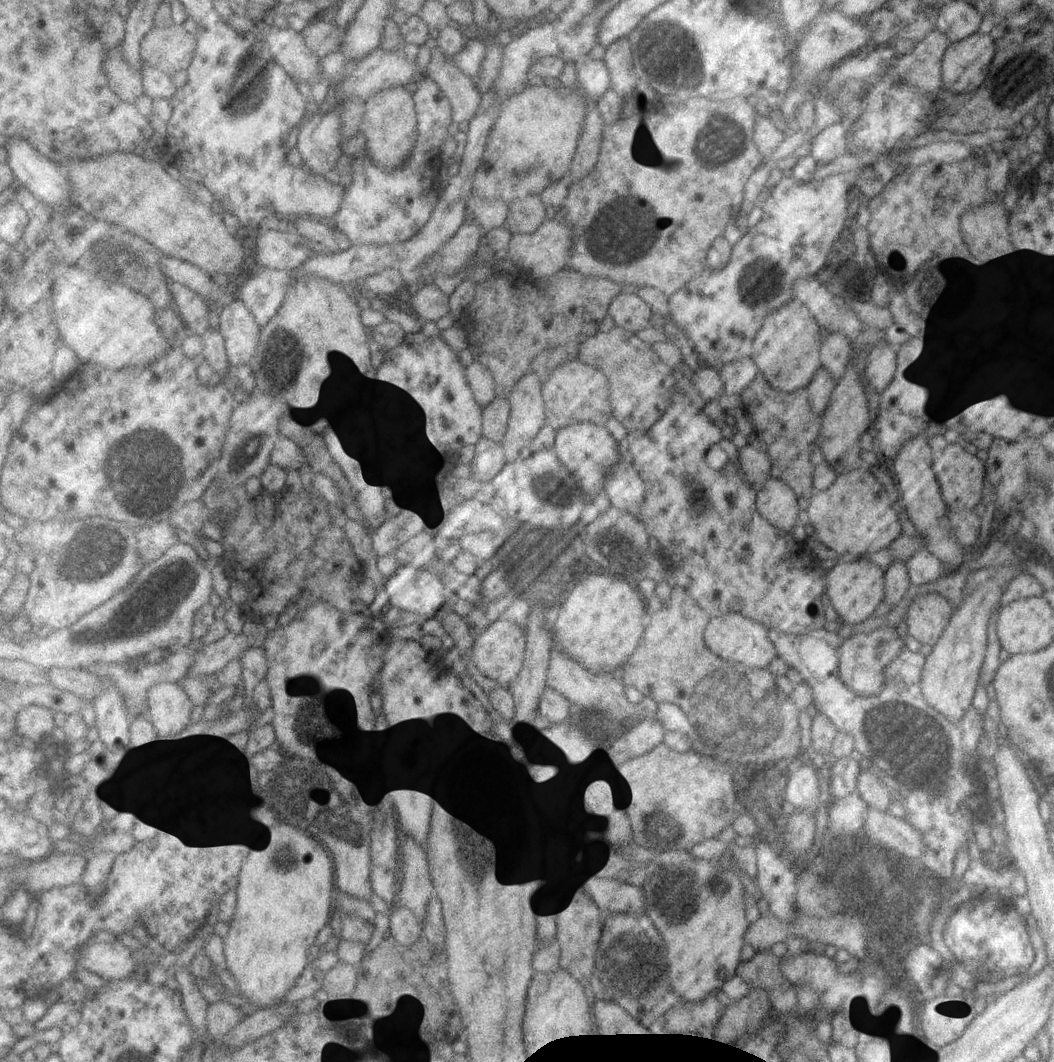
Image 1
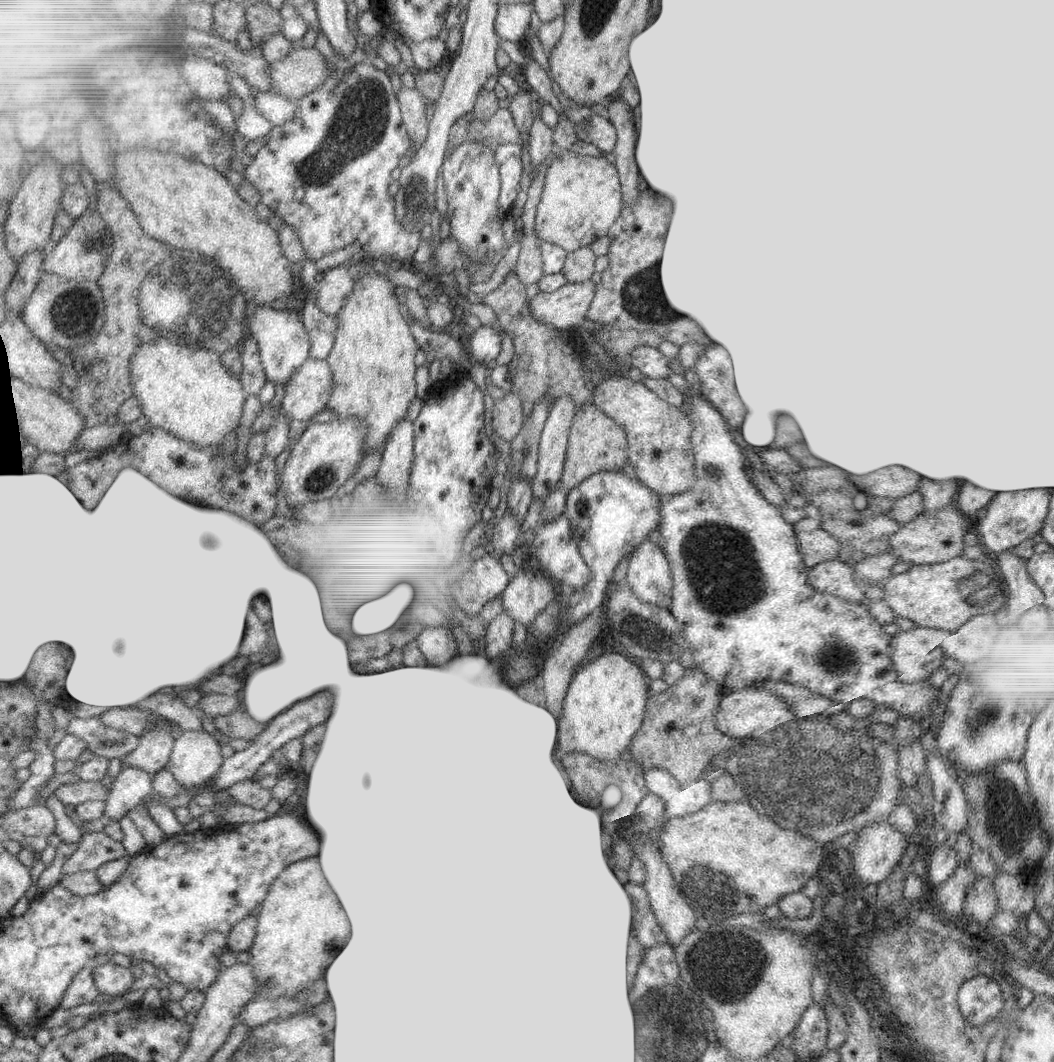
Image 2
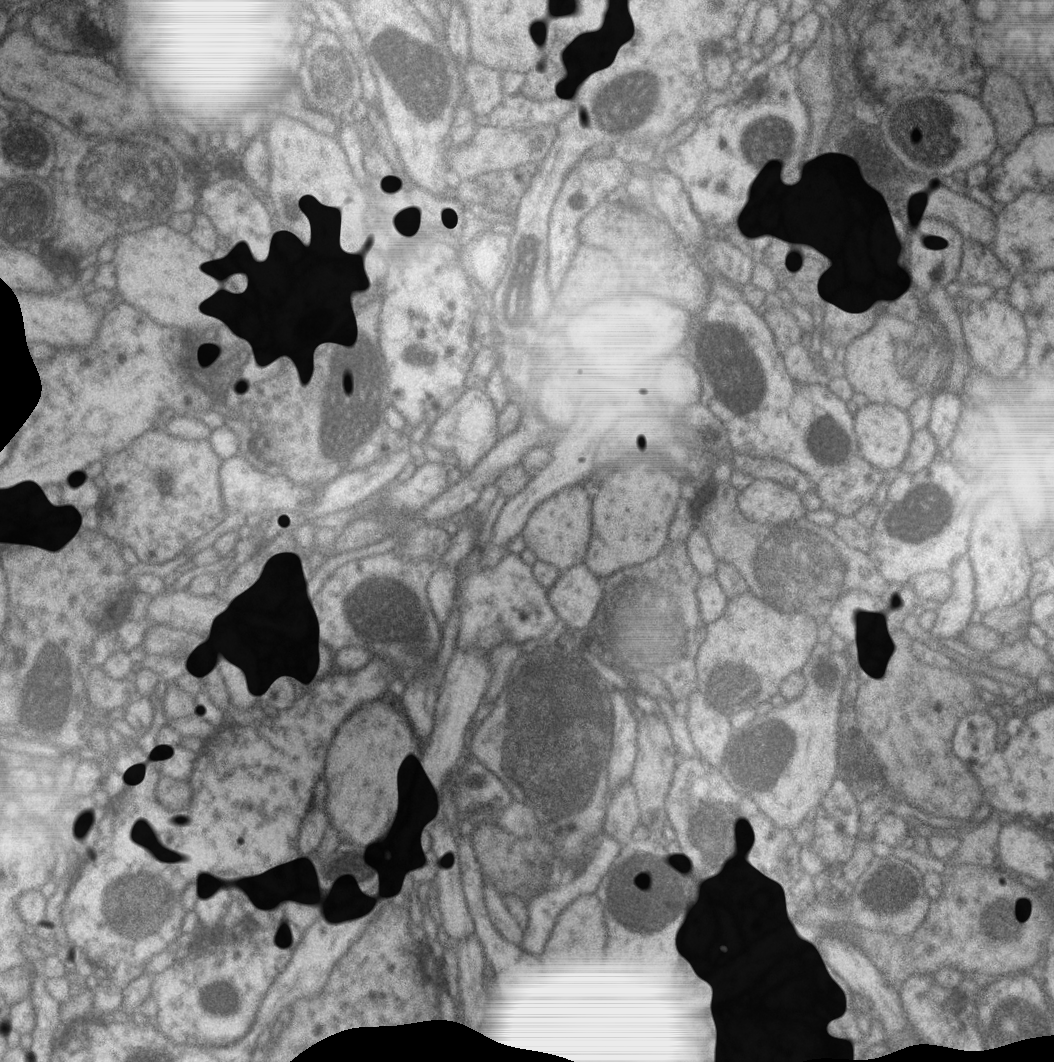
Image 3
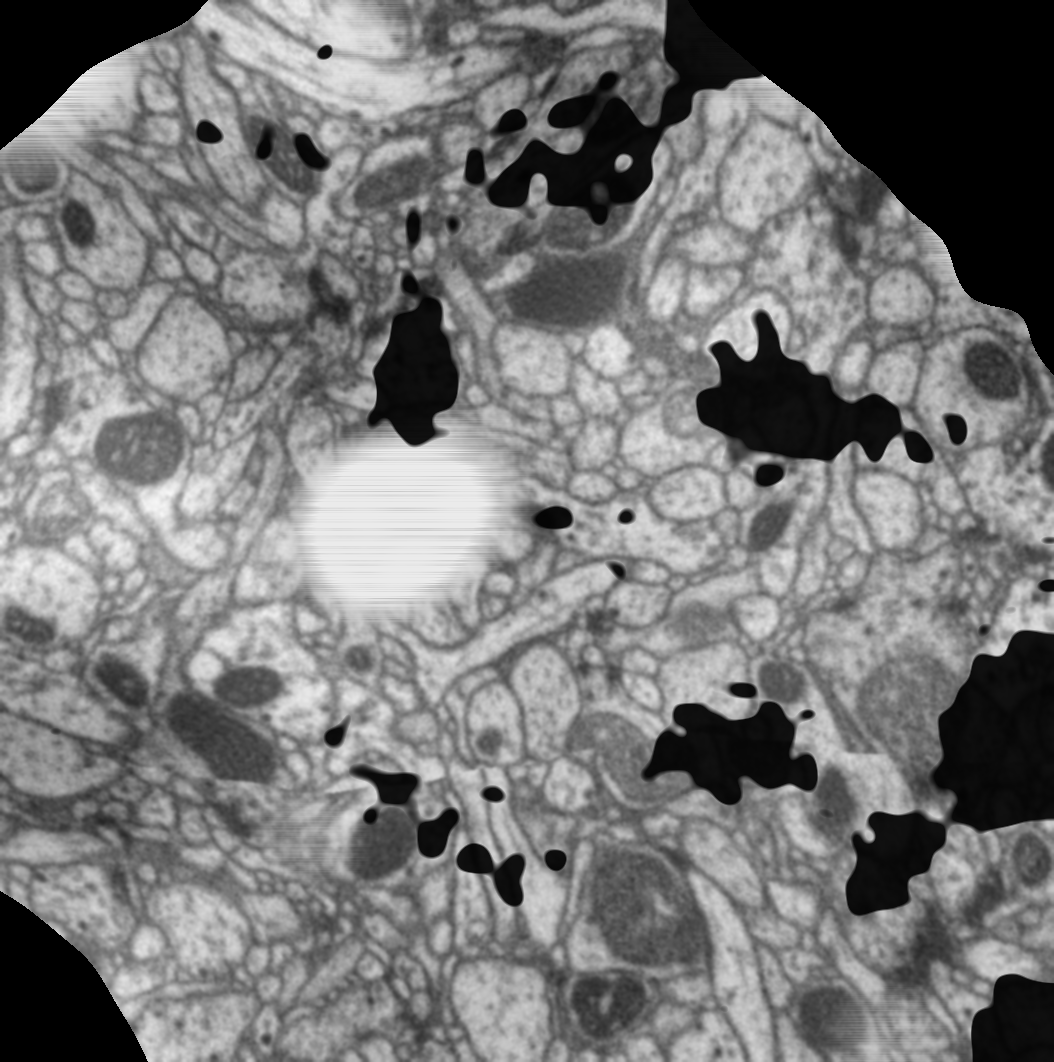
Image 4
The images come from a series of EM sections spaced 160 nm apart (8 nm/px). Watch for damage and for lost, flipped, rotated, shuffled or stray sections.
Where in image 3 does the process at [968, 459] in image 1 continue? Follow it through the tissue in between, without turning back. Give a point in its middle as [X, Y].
[995, 334]

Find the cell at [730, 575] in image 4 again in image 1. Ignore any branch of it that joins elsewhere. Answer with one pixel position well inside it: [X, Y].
[738, 714]

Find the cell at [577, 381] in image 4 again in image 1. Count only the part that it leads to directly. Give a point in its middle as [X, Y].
[836, 351]

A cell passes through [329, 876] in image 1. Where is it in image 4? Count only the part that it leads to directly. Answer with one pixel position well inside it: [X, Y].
[501, 1005]

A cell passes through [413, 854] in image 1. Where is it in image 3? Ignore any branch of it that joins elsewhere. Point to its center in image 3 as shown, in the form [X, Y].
[502, 656]

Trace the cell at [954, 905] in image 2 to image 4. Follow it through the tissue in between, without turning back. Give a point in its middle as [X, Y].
[848, 526]

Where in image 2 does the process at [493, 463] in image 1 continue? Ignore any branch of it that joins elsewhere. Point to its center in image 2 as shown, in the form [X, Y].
[503, 538]

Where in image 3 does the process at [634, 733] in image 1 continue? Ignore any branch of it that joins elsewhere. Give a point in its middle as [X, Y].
[712, 600]

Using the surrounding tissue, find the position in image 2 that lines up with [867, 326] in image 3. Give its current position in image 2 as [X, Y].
[934, 562]

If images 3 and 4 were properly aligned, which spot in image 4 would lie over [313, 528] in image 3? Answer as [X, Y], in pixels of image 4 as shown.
[331, 873]

